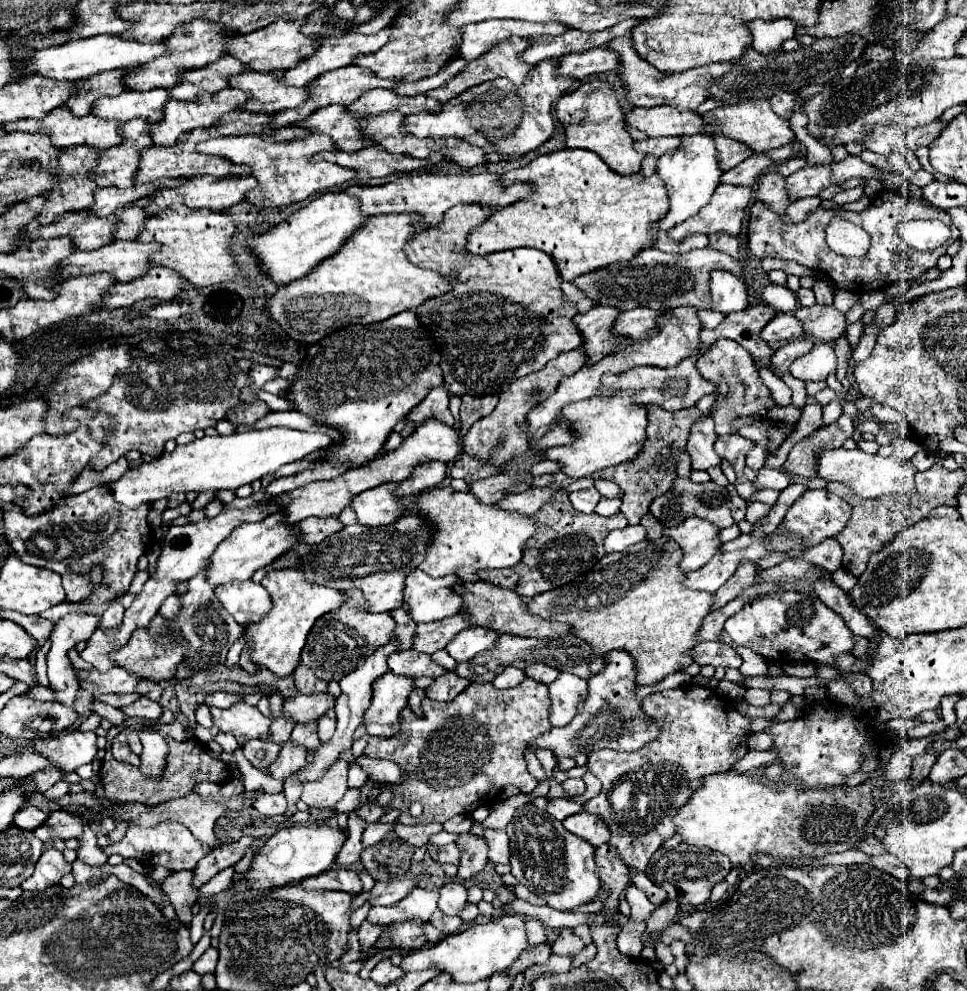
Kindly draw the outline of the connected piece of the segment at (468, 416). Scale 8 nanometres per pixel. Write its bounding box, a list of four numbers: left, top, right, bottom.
[461,396,497,434]

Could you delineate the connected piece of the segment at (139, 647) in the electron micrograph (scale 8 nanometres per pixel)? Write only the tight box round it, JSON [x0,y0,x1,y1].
[113,616,187,682]

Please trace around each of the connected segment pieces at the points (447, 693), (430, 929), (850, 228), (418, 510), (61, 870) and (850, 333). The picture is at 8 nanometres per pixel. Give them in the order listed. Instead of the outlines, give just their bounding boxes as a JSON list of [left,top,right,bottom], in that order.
[[425,672,471,700],[423,922,461,943],[827,218,869,256],[411,486,537,582],[21,848,71,892],[846,321,865,349]]

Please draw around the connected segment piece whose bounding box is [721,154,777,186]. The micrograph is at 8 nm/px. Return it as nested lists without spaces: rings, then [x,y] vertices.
[[[753,154],[747,160],[743,160],[741,164],[737,164],[735,168],[727,170],[721,174],[721,184],[737,184],[737,186],[753,186],[755,180],[761,176],[761,172],[767,172],[771,168],[775,168],[777,162],[761,156],[761,154]]]

